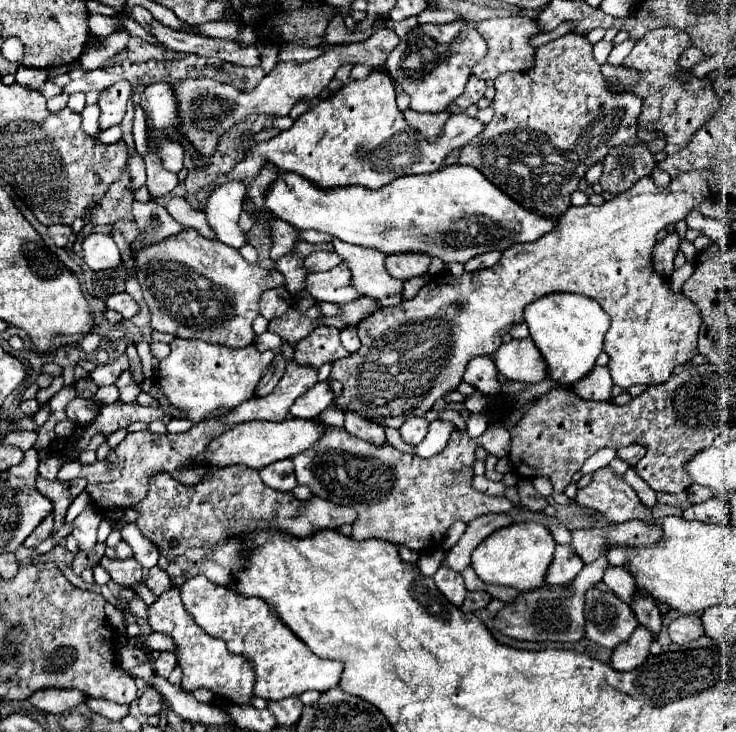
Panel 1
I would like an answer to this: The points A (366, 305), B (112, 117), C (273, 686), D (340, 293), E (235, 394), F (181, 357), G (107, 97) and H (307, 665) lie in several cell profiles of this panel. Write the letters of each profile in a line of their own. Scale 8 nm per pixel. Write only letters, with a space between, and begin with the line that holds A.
A
B G
C H
D
E F

